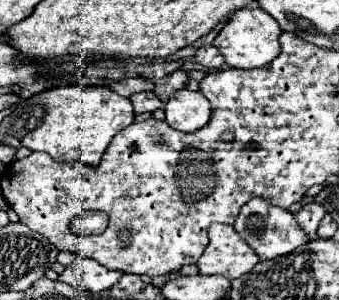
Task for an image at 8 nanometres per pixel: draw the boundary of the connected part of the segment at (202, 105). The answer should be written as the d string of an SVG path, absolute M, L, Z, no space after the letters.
M182 89L170 97L164 111L166 123L176 131L198 131L210 121L212 105L200 91Z

